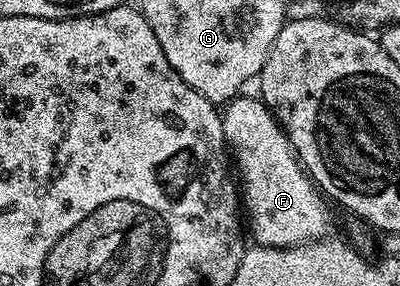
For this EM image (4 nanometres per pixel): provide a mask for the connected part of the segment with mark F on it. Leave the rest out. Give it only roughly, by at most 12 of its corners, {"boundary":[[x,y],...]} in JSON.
{"boundary":[[257,96],[221,110],[255,245],[330,229],[327,198]]}

